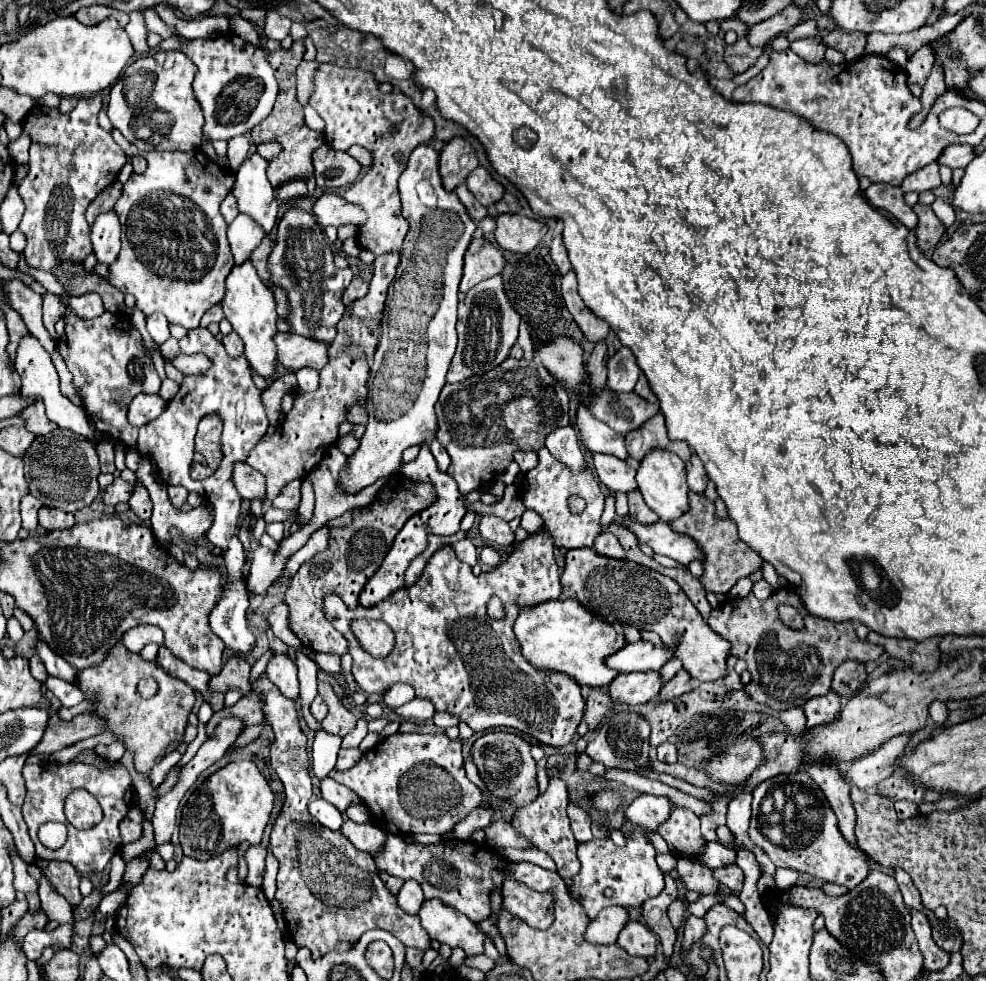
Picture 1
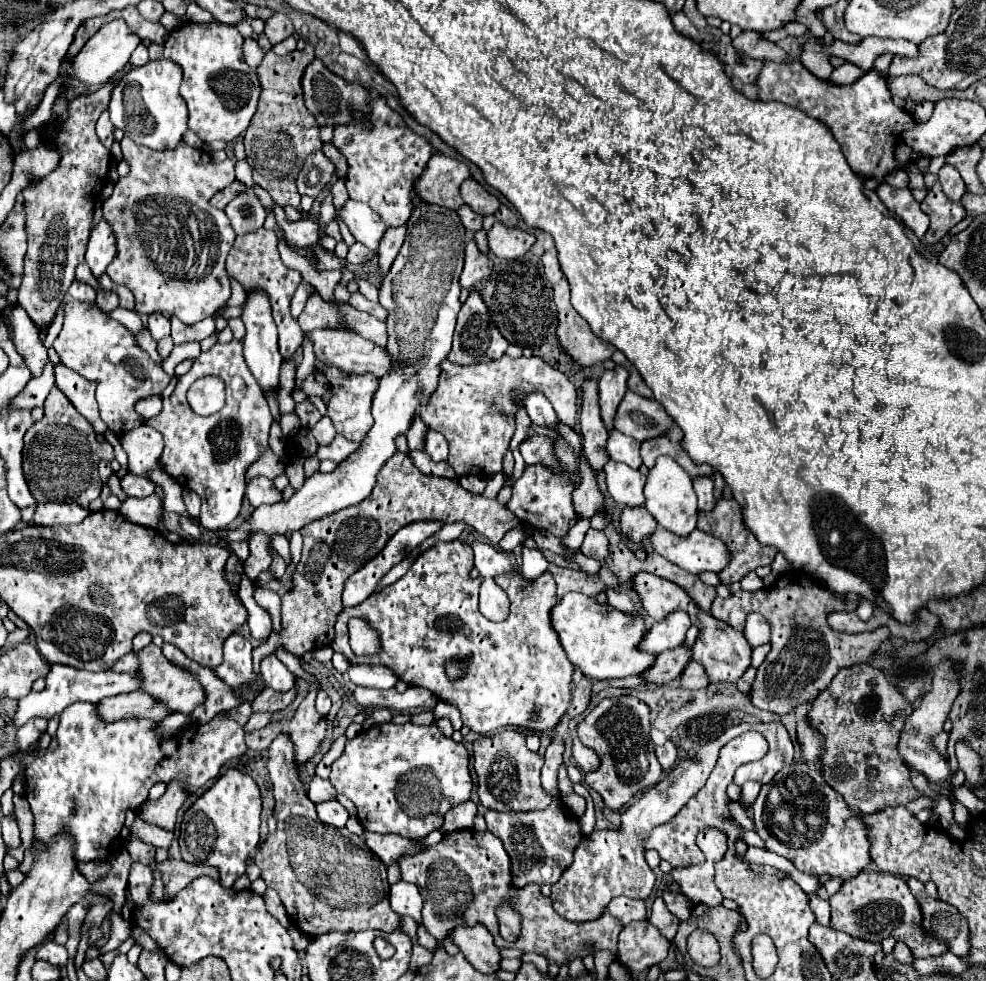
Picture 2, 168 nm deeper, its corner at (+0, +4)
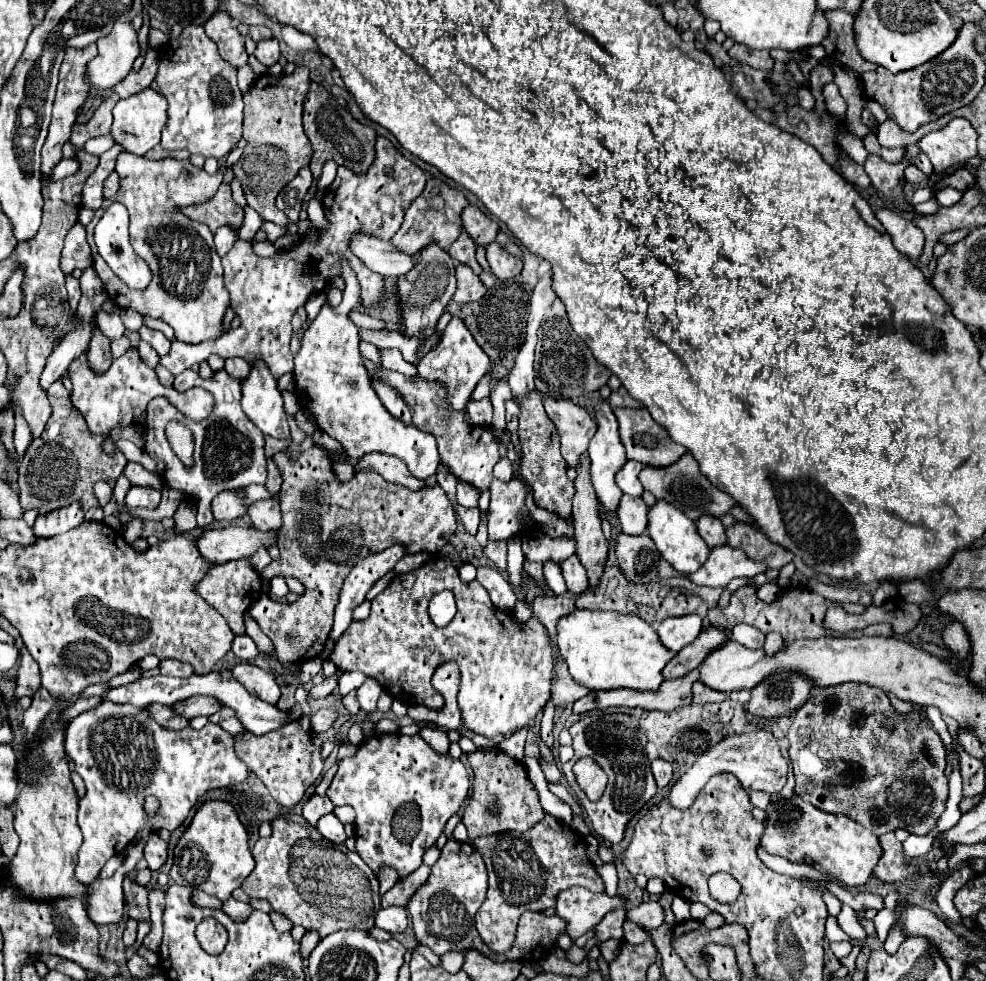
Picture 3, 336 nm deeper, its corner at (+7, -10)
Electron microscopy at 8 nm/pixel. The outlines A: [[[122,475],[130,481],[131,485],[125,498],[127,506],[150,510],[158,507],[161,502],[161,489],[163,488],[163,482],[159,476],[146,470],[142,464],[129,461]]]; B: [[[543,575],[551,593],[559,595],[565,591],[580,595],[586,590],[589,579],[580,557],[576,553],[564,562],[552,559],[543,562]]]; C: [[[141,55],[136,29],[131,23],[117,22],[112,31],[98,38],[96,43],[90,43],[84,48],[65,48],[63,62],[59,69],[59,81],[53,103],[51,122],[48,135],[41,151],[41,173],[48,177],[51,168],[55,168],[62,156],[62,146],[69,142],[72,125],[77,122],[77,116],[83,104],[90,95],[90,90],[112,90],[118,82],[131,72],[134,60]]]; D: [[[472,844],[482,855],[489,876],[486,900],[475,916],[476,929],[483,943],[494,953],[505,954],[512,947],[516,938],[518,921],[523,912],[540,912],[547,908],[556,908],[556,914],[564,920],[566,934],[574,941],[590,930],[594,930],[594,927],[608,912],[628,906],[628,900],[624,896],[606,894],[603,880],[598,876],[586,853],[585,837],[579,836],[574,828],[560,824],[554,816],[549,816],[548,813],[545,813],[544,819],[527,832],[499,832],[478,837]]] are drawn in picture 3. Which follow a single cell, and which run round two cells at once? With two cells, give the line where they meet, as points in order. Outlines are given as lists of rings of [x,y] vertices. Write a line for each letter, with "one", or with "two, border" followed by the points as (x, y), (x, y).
A: two, border (131, 485), (146, 485), (160, 489)
B: two, border (560, 563), (560, 571), (567, 590)
C: two, border (96, 43), (96, 54), (86, 65), (84, 73), (84, 78), (91, 88)
D: two, border (604, 891), (592, 892), (582, 886), (565, 887), (556, 895), (553, 906)

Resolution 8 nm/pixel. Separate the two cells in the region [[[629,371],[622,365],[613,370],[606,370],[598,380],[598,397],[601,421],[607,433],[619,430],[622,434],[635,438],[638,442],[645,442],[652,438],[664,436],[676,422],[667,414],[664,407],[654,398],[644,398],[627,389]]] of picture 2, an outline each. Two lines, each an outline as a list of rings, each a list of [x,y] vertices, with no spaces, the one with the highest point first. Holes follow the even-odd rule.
[[[622,365],[606,370],[598,380],[598,397],[601,421],[607,433],[614,431],[614,421],[625,393],[629,371]]]
[[[627,389],[617,409],[614,429],[622,434],[645,442],[664,436],[676,422],[654,398],[644,398]]]

